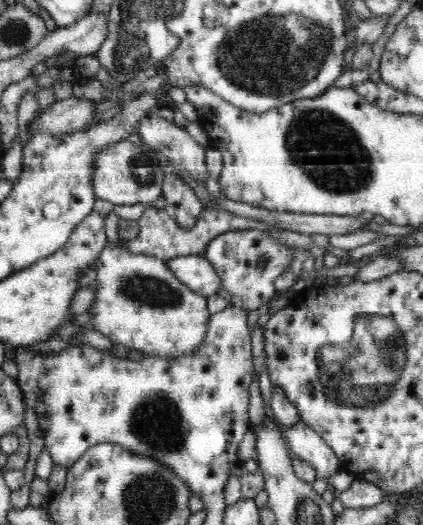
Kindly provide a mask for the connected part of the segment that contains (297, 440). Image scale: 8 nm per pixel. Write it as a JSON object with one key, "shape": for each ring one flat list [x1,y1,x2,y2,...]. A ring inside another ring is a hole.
{"shape":[[299,418,295,426,289,426,285,431,286,441,290,452,295,458,308,462,319,478,329,478,339,470,337,455,333,449]]}

